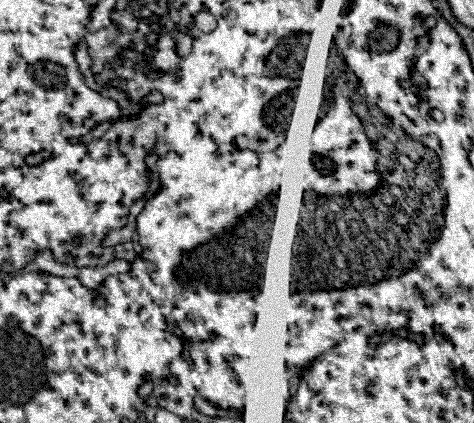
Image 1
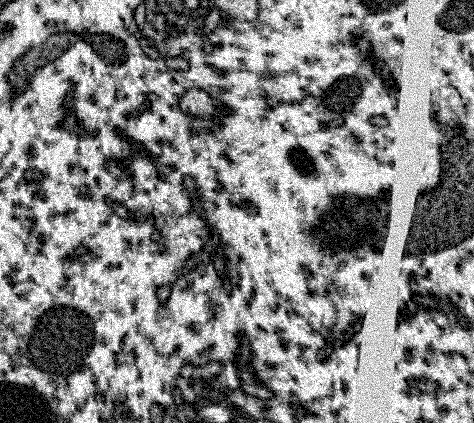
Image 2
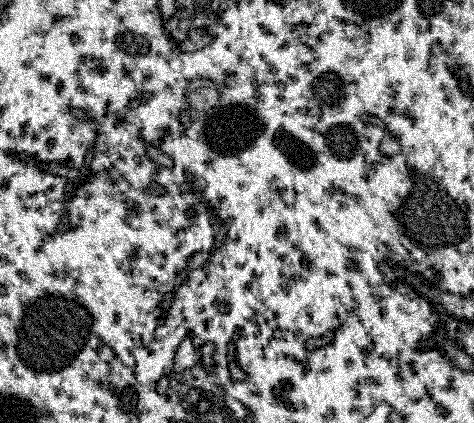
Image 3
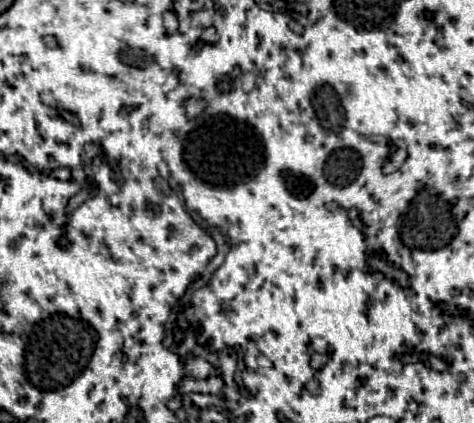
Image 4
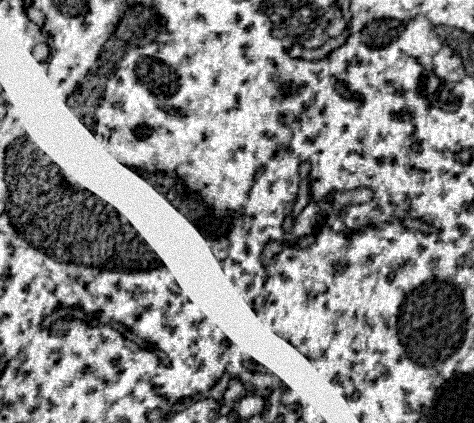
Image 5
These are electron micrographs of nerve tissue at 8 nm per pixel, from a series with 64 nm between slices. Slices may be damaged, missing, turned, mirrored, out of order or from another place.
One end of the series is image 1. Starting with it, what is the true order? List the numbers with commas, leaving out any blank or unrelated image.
1, 5, 2, 3, 4

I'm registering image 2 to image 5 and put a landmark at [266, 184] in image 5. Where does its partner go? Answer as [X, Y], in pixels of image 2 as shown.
[230, 198]

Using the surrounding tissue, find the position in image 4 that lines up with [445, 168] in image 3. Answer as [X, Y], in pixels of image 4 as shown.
[448, 169]

